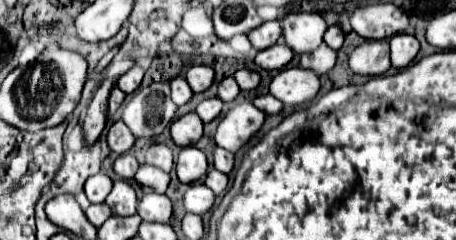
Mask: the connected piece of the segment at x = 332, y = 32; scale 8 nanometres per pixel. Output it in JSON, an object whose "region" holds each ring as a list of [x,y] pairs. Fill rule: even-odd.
{"region":[[[331,26],[325,32],[325,44],[331,46],[333,50],[339,50],[343,46],[343,40],[345,40],[345,36],[343,36],[343,30],[339,26]]]}

